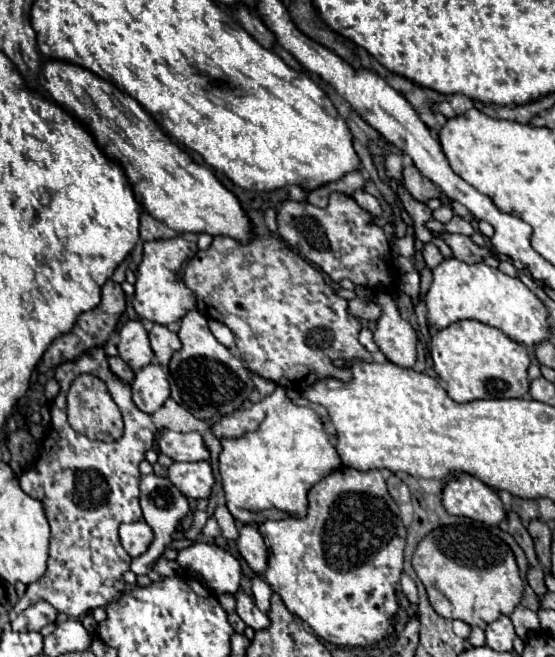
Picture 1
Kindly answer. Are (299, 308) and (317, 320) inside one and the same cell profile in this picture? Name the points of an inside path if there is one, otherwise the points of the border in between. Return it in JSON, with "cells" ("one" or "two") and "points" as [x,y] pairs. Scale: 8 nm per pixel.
{"cells":"one","points":[[310,312]]}

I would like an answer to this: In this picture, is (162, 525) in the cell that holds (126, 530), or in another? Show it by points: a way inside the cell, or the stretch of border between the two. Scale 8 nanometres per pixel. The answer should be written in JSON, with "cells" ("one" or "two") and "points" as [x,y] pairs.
{"cells":"two","points":[[133,559],[144,554],[154,541],[154,531],[145,521]]}

